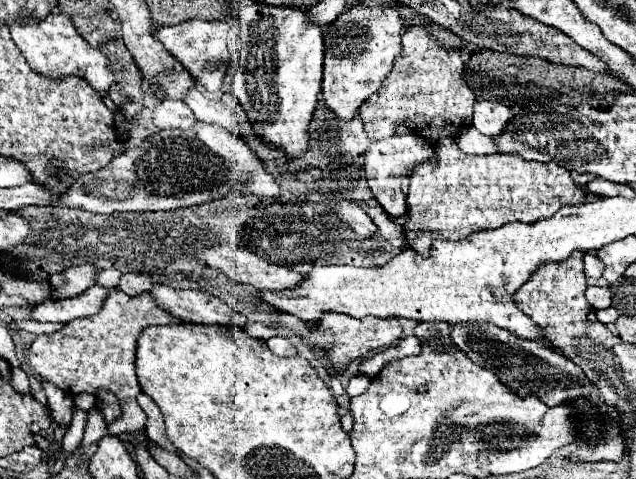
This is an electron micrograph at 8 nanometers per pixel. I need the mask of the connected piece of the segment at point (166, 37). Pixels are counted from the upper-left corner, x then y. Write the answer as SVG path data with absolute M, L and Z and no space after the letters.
M188 19L184 23L156 29L154 39L164 45L164 49L182 63L182 67L190 73L190 77L200 79L200 85L208 91L218 91L224 81L226 67L230 63L226 35L230 25L226 21L204 21L204 19Z

